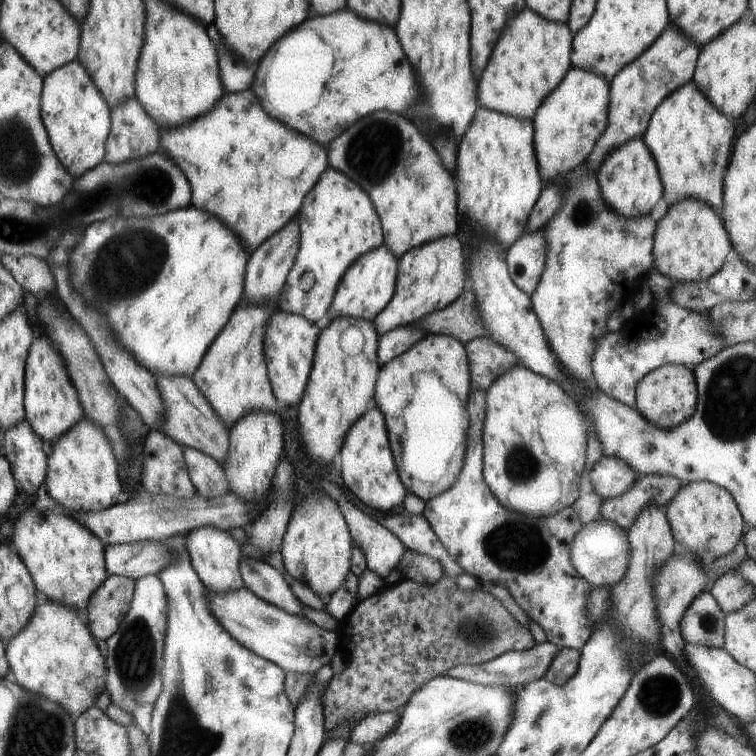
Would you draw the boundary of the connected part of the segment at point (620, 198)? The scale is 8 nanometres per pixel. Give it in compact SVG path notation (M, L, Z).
M632 138L624 142L618 146L618 150L612 150L604 158L602 166L598 168L598 184L607 208L615 210L622 218L642 218L652 214L651 210L662 199L664 190L655 156L652 156L643 138Z

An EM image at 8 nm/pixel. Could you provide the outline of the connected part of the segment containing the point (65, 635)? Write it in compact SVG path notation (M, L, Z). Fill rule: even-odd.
M47 599L36 607L33 618L16 638L4 641L9 647L6 658L13 668L11 679L24 690L50 698L70 714L82 714L94 707L106 688L106 660L97 641L83 615Z

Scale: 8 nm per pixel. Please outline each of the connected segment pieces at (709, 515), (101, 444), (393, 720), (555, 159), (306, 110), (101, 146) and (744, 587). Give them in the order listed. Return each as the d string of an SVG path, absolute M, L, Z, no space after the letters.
M708 481L684 483L665 506L665 511L675 542L686 546L690 554L703 560L704 564L732 552L746 531L734 496L726 488Z
M80 418L80 422L76 422L51 446L52 454L47 456L45 485L56 504L72 511L94 512L106 510L123 501L118 459L100 426L94 426L94 422L90 422L88 418Z
M399 712L370 713L354 722L354 728L350 730L350 742L356 744L367 744L371 746L374 742L386 738L394 726L398 726Z
M571 66L558 88L546 96L534 116L534 148L544 185L574 170L587 160L596 141L606 130L610 84L600 74Z
M348 8L328 16L308 18L294 30L286 32L260 60L250 88L260 98L264 110L270 116L298 132L312 136L324 146L338 138L358 118L374 110L390 110L394 114L406 116L406 110L410 110L410 106L422 98L416 72L410 66L410 60L406 58L394 28L380 22L366 22Z
M78 60L43 76L41 106L42 120L56 156L75 179L104 162L106 139L112 128L111 110L104 94Z
M731 571L722 574L709 588L709 592L718 602L718 606L724 610L724 613L740 610L755 595L754 586L748 584L740 574L734 574Z

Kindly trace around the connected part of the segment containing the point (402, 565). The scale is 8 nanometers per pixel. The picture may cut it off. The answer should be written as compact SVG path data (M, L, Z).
M409 549L402 554L395 569L402 570L402 580L414 580L416 584L436 584L445 575L442 564L436 558Z

